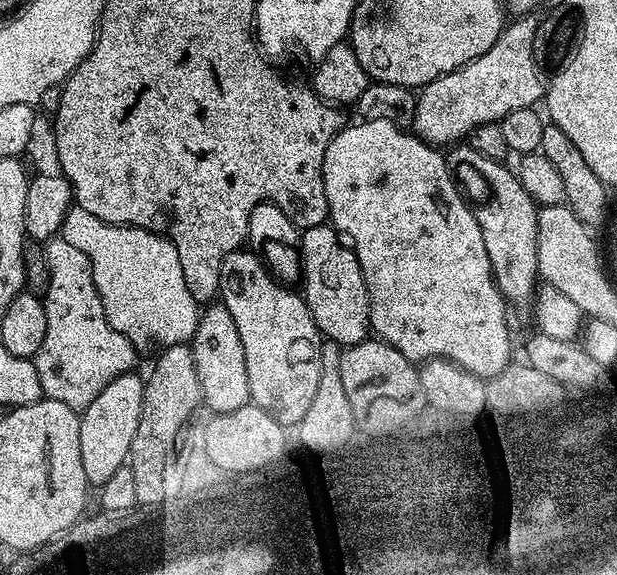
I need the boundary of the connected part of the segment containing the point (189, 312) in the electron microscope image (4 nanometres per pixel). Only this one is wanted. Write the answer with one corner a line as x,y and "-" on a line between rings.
78,205
69,209
59,235
87,255
108,323
138,350
153,343
162,349
192,340
201,309
187,288
179,253
169,238
144,226
109,225

